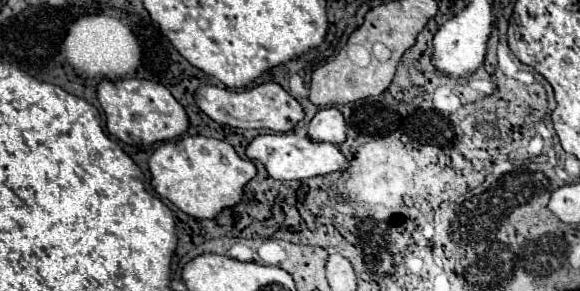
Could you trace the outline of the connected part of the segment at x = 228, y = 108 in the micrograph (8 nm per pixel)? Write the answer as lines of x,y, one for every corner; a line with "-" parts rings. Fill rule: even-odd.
275,82
259,84
249,90
201,86
195,92
195,102
215,122
229,124
235,128
267,128
273,132
287,132
287,130
293,130
299,120
303,120
301,104

